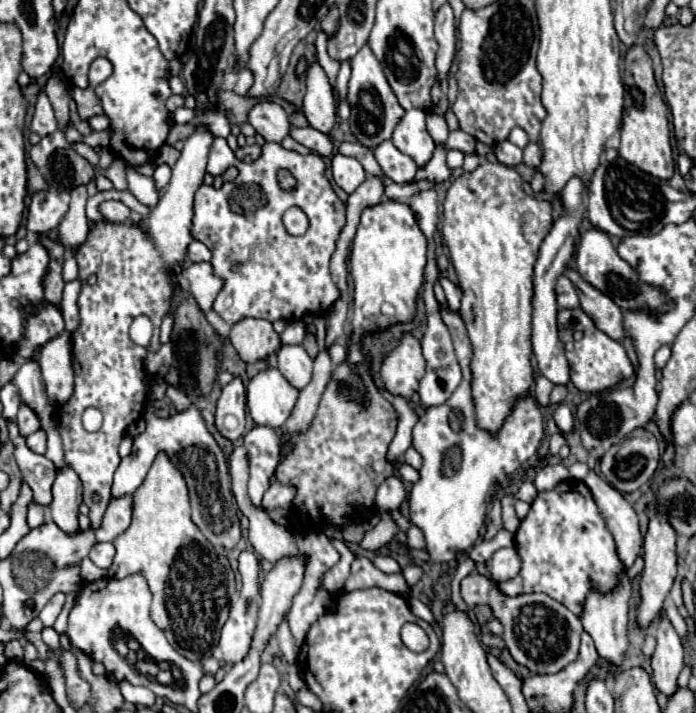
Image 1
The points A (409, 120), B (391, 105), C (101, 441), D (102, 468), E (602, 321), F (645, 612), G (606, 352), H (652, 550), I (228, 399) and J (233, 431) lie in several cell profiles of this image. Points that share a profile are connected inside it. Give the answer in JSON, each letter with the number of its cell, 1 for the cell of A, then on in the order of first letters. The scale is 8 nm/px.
{"A":1,"B":2,"C":3,"D":3,"E":4,"F":5,"G":6,"H":5,"I":7,"J":7}

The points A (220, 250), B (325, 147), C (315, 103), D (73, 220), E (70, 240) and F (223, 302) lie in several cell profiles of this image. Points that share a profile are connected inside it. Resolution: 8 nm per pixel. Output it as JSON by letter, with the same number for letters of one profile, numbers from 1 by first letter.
{"A":1,"B":2,"C":3,"D":4,"E":4,"F":1}

